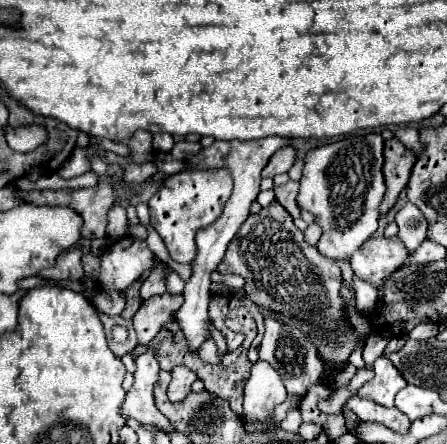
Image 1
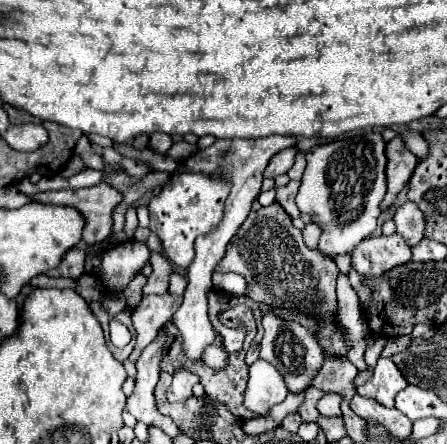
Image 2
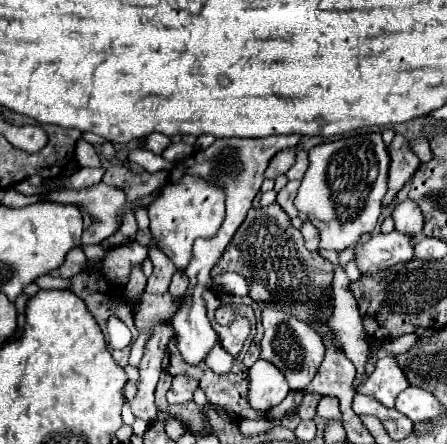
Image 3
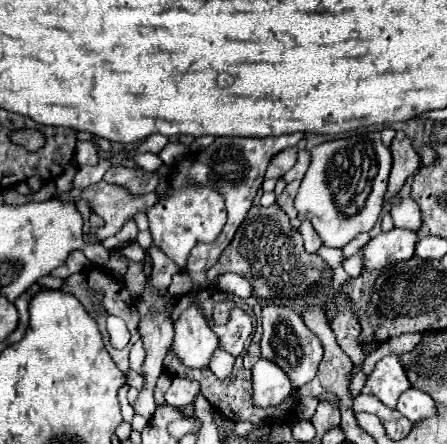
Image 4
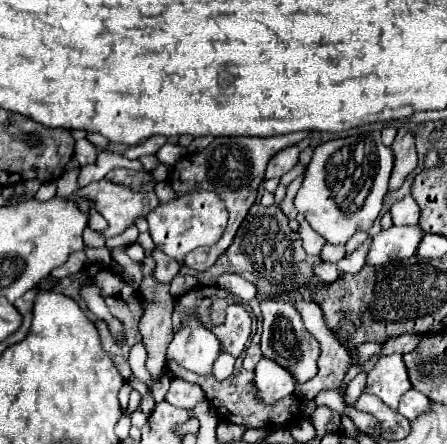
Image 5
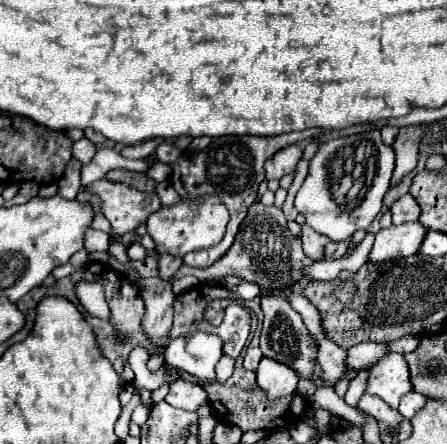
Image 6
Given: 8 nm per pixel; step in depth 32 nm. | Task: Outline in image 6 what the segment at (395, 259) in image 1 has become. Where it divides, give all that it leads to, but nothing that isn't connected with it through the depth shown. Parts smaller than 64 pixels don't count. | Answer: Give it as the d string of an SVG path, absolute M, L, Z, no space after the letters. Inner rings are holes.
M420 220L412 222L412 224L392 224L390 228L382 228L376 234L376 242L370 250L368 260L378 264L378 262L386 262L386 260L394 260L394 258L404 258L404 256L412 256L416 252L420 252L420 244L424 240L426 232L424 226L420 224Z

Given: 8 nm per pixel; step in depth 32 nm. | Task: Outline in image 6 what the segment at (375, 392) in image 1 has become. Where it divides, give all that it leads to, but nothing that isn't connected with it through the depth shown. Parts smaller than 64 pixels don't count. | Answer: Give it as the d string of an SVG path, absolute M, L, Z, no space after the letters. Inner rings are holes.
M390 354L370 370L366 392L380 396L388 406L398 408L400 398L410 390L410 372L402 354Z

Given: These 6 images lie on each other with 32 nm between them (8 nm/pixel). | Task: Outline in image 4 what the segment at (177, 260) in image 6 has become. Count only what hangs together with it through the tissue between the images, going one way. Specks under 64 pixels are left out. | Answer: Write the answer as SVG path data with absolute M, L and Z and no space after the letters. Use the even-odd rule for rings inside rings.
M152 246L148 250L152 262L154 262L154 268L152 268L152 276L150 276L150 282L154 288L164 288L164 286L170 286L170 280L176 272L180 272L180 266L170 260L168 256L164 256L164 252L160 252L160 248Z

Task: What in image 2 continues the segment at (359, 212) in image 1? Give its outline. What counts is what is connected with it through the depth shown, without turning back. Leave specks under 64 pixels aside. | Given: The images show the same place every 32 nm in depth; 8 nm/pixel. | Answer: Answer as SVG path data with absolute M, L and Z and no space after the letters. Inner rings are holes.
M380 132L360 134L360 156L356 152L356 140L344 138L328 144L314 146L306 152L308 166L296 196L296 206L300 212L312 216L312 222L320 226L322 236L318 250L328 254L352 252L356 244L376 230L376 220L380 216L380 202L386 194L384 168L388 158L384 156L386 142Z

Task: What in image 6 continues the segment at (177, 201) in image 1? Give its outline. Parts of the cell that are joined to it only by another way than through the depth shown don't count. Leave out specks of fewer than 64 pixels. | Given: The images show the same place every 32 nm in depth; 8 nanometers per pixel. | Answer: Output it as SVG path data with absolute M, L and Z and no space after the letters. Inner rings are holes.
M204 196L192 202L178 202L174 206L162 206L158 212L150 214L146 228L156 244L158 254L178 254L184 256L198 248L216 246L226 232L226 224L230 220L228 210L216 196Z

